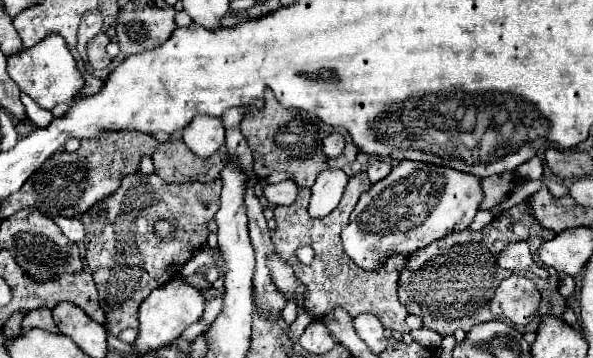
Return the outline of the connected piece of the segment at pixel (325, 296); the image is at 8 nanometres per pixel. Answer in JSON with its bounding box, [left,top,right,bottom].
[271,172,409,332]

